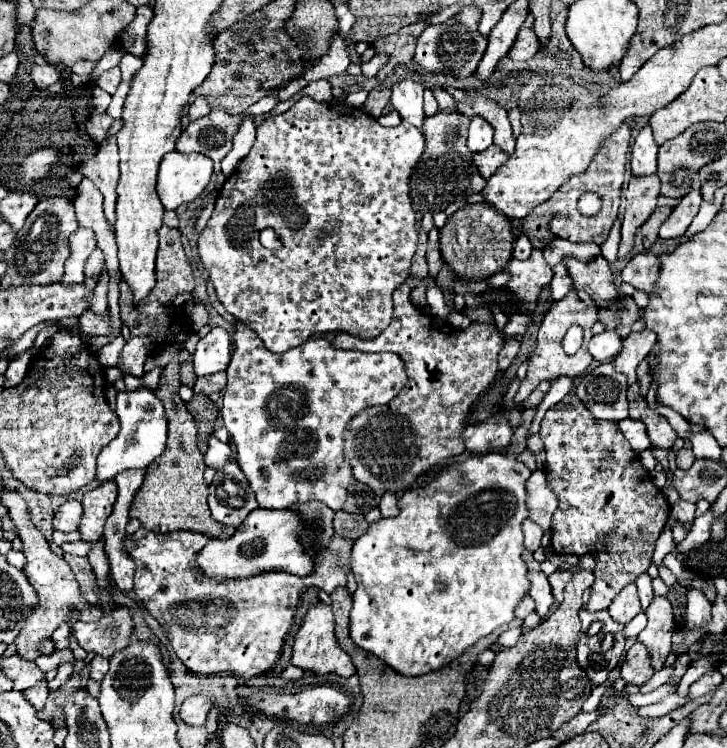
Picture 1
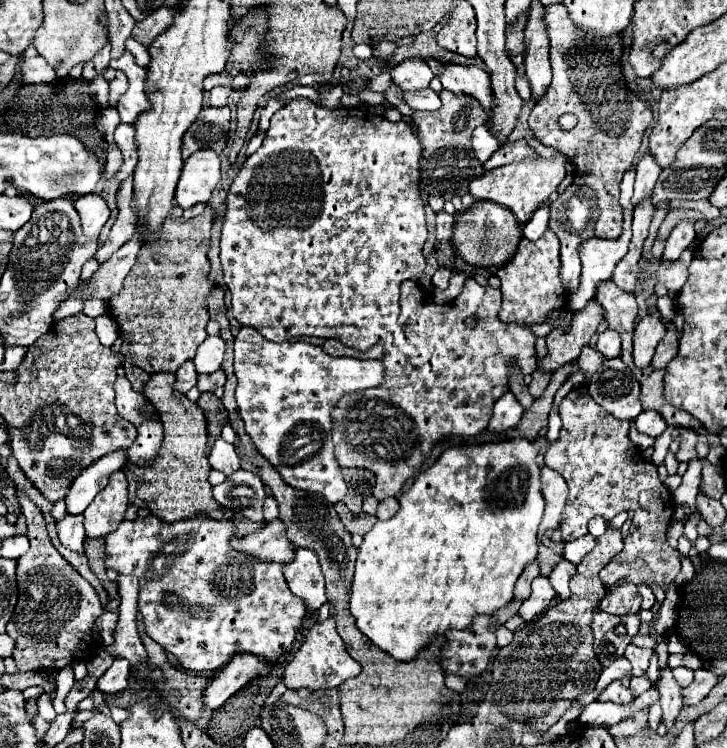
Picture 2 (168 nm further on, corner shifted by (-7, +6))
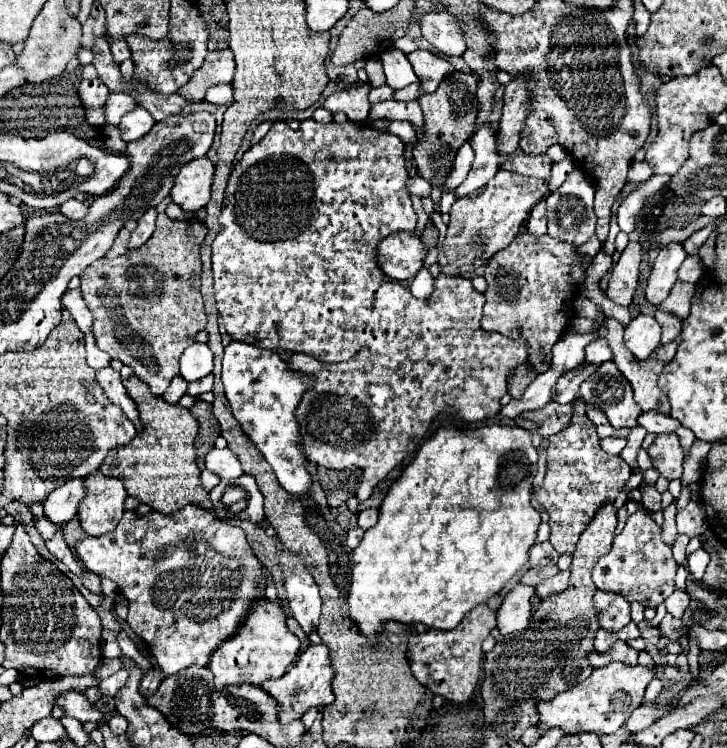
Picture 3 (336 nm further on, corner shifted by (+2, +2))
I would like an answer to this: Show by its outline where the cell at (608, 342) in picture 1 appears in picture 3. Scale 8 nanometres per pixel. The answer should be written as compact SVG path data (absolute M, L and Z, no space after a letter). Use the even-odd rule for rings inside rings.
M597 337L595 341L591 341L587 347L585 347L585 361L587 363L593 363L593 365L601 365L605 361L613 359L611 357L611 349L607 345L607 341L603 337Z

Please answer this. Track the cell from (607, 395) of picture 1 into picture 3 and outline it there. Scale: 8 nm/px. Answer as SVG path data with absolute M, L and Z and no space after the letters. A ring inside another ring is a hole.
M607 361L603 365L597 367L597 371L587 377L583 383L581 383L581 397L595 409L601 409L609 423L613 427L635 427L637 425L637 417L643 413L641 407L637 407L637 403L633 401L633 391L631 391L631 385L629 381L621 375L621 371L617 369L617 365L613 361Z

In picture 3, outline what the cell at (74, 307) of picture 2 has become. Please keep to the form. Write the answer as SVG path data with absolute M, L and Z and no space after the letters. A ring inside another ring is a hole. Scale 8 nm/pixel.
M127 221L127 223L121 227L121 231L117 233L117 237L115 237L111 249L105 253L105 259L119 257L119 255L123 255L123 253L127 251L127 239L129 239L129 233L131 233L133 229L135 229L135 221Z

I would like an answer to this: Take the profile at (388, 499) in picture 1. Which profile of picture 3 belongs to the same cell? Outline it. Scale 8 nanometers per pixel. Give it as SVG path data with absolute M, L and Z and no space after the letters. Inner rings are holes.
M365 509L357 517L359 517L359 521L357 521L359 527L361 529L369 529L369 527L373 527L379 521L379 509Z

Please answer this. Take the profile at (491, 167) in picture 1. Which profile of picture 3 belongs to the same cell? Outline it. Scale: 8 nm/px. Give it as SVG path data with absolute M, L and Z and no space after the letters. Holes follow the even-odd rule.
M525 153L511 155L501 165L501 169L509 169L509 171L529 175L529 177L541 177L545 181L549 181L551 177L551 161L547 155L525 155Z

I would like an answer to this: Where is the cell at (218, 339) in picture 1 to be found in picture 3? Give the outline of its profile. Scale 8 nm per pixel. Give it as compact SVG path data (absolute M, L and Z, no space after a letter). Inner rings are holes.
M195 341L193 345L189 345L183 351L179 365L181 365L179 375L185 381L197 381L197 379L201 379L213 371L213 351L209 349L207 343Z

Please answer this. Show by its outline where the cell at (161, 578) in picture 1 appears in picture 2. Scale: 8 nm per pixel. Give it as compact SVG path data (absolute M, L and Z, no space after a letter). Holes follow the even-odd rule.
M156 515L136 517L134 521L122 521L120 527L106 537L106 569L138 577L138 611L142 613L146 633L174 655L182 669L214 671L226 665L236 653L252 653L268 661L278 661L294 643L306 615L302 599L286 585L282 565L276 561L258 561L248 553L236 551L230 547L232 539L232 521L218 521L206 515L180 519L178 523L160 521Z

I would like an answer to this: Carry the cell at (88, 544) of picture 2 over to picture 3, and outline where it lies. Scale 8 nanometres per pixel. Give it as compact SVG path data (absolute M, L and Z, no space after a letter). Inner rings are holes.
M75 517L73 521L69 521L69 525L65 525L65 539L67 539L69 545L73 545L75 541L85 539L85 533L83 533L83 529L81 529L77 517Z

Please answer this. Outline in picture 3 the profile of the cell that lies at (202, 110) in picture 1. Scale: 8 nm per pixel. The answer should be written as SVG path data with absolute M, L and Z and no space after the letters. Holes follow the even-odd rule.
M213 85L207 89L205 101L215 103L215 105L231 105L233 103L233 89L231 85Z

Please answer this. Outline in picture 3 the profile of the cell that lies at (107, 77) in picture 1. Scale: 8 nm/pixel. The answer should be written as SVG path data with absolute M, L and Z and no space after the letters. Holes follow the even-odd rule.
M109 93L105 101L105 121L111 125L119 125L123 113L135 107L135 101L125 93Z

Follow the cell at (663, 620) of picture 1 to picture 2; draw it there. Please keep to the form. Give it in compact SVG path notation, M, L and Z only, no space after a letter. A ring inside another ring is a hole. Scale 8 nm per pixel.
M666 667L660 671L660 681L658 681L658 691L660 691L660 705L664 711L664 719L662 723L666 725L668 731L672 731L678 713L682 709L682 699L680 699L680 685L676 683L672 671Z

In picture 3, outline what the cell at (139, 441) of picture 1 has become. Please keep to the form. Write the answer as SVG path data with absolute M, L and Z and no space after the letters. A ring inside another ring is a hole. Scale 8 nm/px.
M85 477L65 481L65 485L53 489L53 493L49 493L47 501L43 503L47 519L55 525L69 523L77 515L83 497L85 497Z

